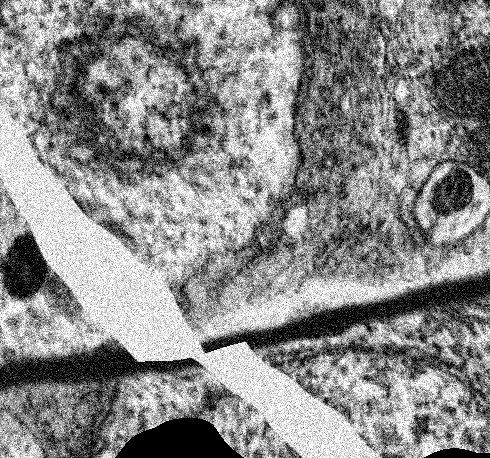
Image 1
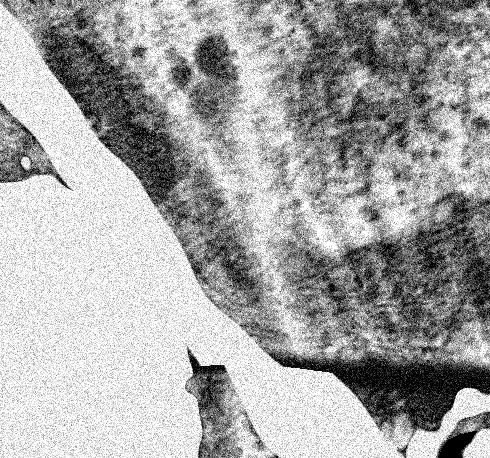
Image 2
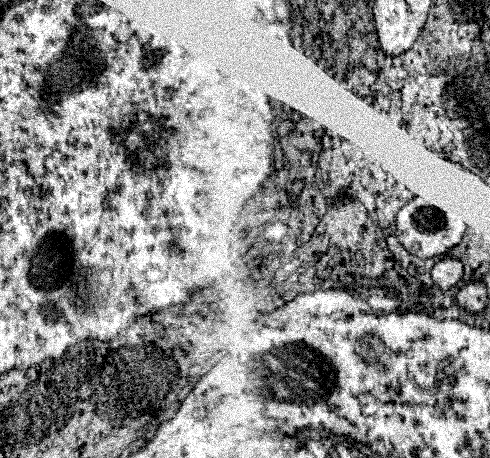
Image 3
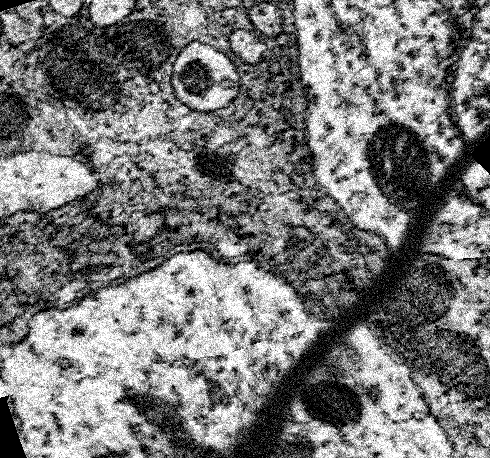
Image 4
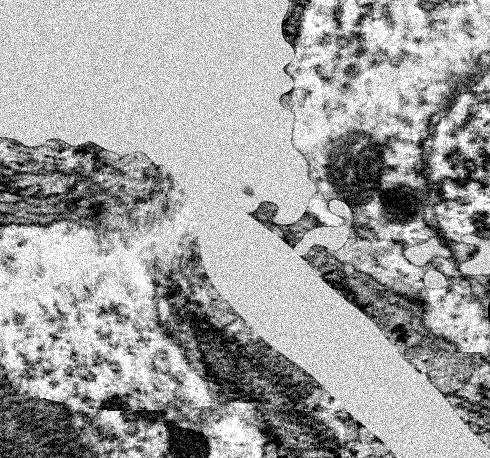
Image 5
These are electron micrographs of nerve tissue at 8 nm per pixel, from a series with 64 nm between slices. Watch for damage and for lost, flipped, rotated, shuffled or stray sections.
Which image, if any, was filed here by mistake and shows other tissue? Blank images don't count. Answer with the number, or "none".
none

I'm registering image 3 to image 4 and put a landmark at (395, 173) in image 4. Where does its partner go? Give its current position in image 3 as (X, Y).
(290, 369)

